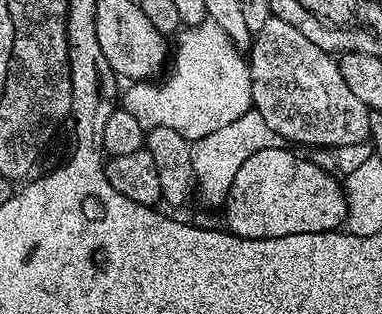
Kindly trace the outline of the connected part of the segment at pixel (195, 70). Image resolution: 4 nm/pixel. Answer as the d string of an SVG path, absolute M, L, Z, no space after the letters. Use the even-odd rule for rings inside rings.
M204 20L194 27L191 34L191 86L178 86L175 82L160 80L135 80L126 87L121 98L122 109L128 110L144 128L164 126L181 132L189 140L209 136L217 128L236 118L240 107L227 106L227 98L221 91L227 86L227 58L237 53L231 38L215 21Z

